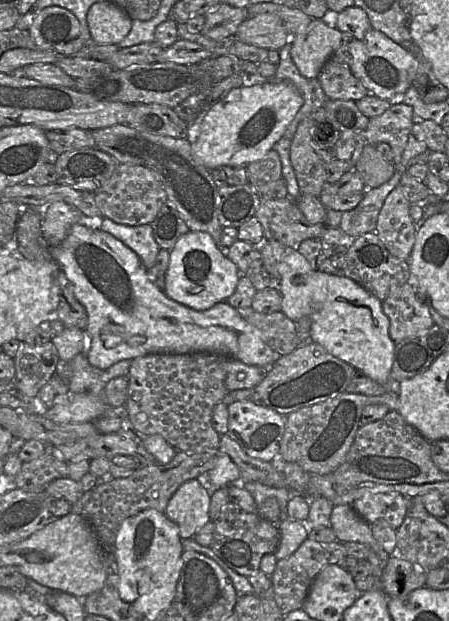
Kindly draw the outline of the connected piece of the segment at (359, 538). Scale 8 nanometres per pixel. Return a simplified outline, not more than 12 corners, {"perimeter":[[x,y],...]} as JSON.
{"perimeter":[[351,505],[334,506],[330,526],[341,543],[370,546],[385,565],[392,555]]}

